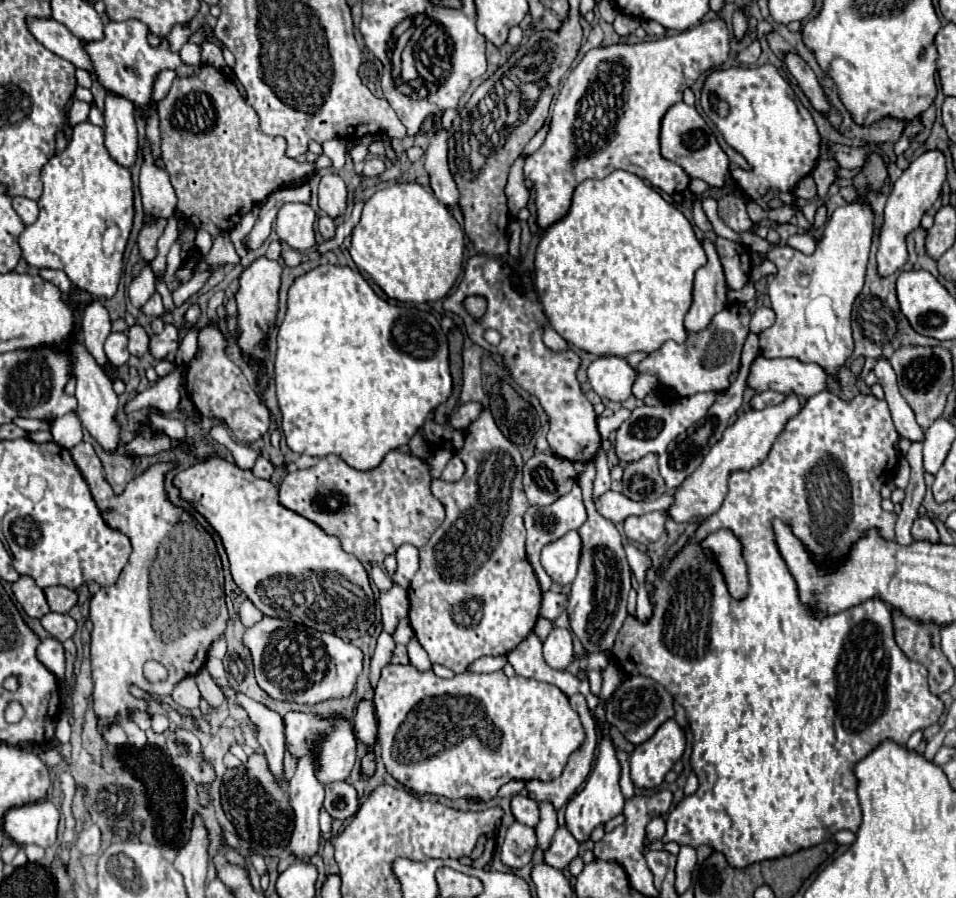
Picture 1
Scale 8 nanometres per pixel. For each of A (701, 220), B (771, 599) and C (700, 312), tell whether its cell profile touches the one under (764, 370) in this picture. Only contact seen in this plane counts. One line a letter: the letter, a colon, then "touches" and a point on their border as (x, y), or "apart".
A: apart
B: touches (814, 394)
C: apart

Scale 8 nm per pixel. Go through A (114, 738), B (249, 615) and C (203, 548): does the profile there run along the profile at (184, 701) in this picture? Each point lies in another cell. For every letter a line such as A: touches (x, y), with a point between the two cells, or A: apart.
A: apart
B: apart
C: touches (178, 683)

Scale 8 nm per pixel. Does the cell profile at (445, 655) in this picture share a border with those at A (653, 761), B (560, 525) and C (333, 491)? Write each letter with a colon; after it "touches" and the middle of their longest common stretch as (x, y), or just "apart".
A: apart
B: touches (525, 551)
C: touches (444, 511)

